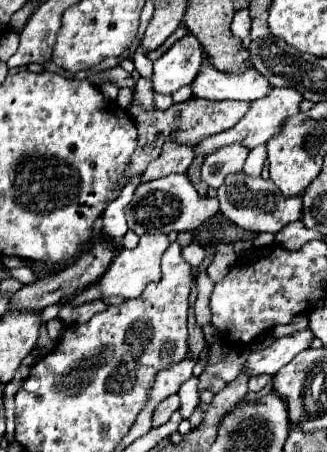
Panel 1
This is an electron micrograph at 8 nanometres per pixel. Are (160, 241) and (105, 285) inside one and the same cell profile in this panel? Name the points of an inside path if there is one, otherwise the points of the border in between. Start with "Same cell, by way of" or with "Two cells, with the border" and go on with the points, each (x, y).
Same cell, by way of (131, 264)

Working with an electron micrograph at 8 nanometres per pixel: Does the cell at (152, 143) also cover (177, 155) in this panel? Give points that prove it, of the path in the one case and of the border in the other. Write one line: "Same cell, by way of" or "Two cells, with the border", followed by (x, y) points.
Two cells, with the border (141, 175), (146, 171), (148, 164), (160, 156), (163, 145), (168, 140), (172, 139), (176, 144), (191, 146), (194, 149)

